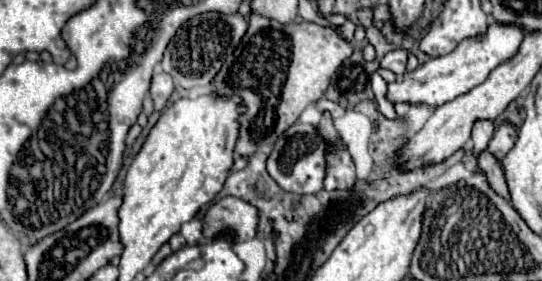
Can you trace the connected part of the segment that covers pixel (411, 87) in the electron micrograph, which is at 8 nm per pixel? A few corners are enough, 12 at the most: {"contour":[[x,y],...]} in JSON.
{"contour":[[524,30],[476,40],[388,82],[392,104],[432,108],[470,92],[516,54]]}

